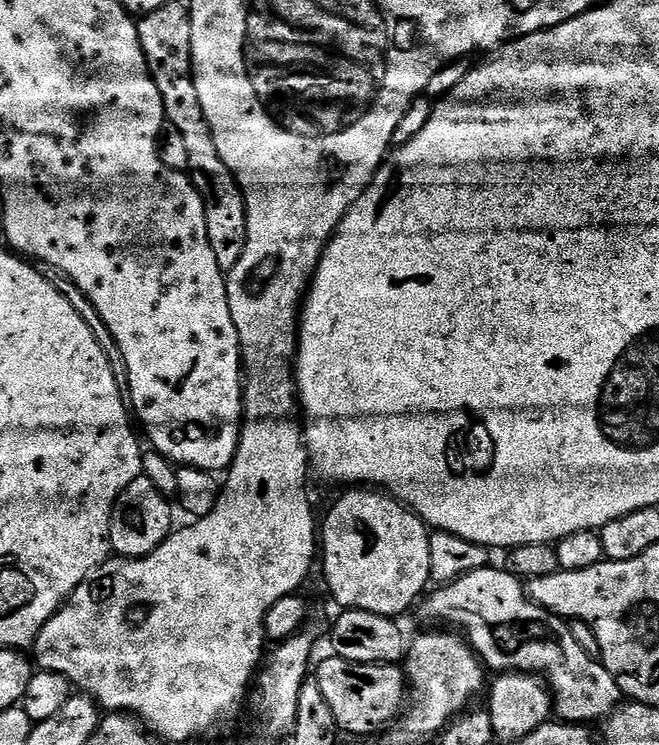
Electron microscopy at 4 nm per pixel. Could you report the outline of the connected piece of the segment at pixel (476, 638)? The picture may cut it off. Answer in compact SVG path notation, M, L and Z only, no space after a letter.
M495 566L479 568L454 582L432 590L436 592L429 591L418 604L421 618L429 620L432 623L429 625L432 626L451 626L459 630L473 652L480 657L480 663L485 669L492 671L493 668L493 673L539 674L546 681L554 697L554 712L561 721L577 726L588 726L591 725L591 720L603 721L611 716L621 707L622 693L610 670L606 670L601 661L591 660L578 646L577 640L573 639L568 629L569 621L548 612L542 605L535 604L522 581L503 567L500 568Z

